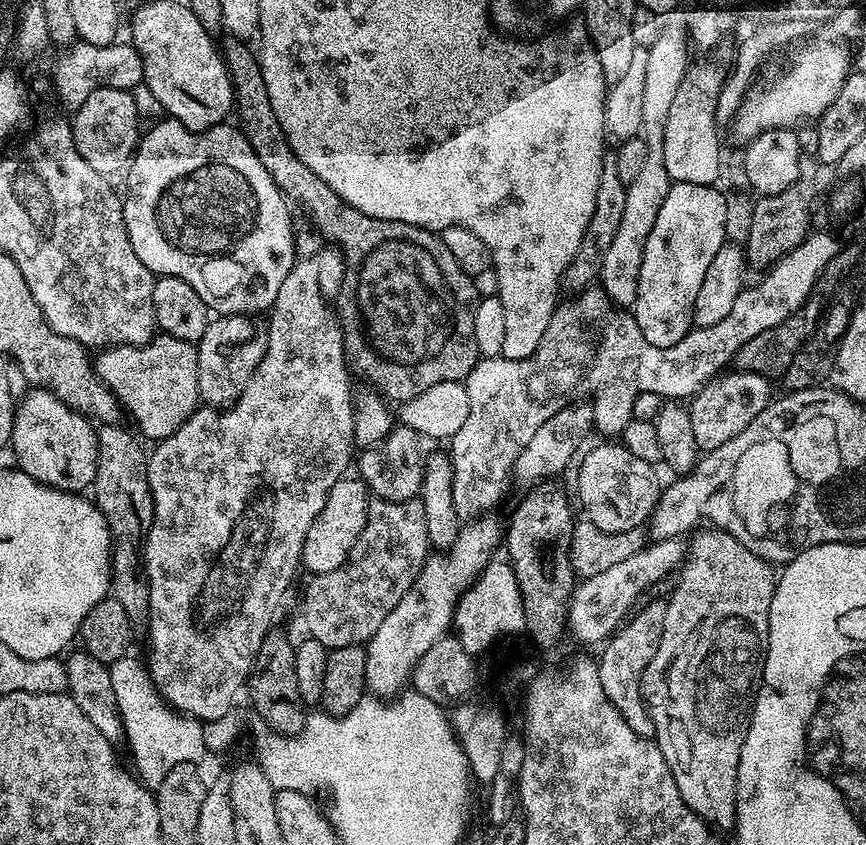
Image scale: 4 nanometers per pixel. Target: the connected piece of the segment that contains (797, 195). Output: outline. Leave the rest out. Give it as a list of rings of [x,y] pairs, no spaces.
[[[802,174],[790,186],[790,190],[782,190],[782,194],[761,196],[752,208],[752,217],[748,220],[748,244],[746,243],[746,260],[761,270],[767,269],[787,254],[794,251],[808,236],[812,220],[812,199],[816,196],[816,188],[808,174]]]

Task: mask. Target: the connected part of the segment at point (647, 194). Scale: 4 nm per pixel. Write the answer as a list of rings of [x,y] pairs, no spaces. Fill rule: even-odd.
[[[665,27],[658,42],[654,42],[654,46],[647,49],[640,136],[646,144],[648,157],[634,180],[626,184],[626,206],[623,207],[622,220],[618,224],[618,230],[615,231],[614,240],[607,249],[605,258],[602,259],[598,277],[599,287],[604,289],[609,300],[624,310],[635,305],[638,274],[642,270],[646,238],[650,236],[650,230],[654,228],[654,218],[658,218],[658,210],[662,210],[662,202],[666,202],[666,194],[674,183],[666,174],[666,166],[662,162],[662,138],[666,130],[666,117],[670,115],[670,105],[674,103],[674,94],[678,91],[678,86],[682,86],[682,78],[690,63],[688,48],[690,49],[690,44],[683,27]]]

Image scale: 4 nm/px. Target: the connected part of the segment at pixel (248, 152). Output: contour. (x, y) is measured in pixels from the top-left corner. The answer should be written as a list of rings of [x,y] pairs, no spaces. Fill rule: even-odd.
[[[171,118],[151,126],[145,136],[143,133],[139,137],[138,147],[130,157],[128,189],[122,192],[130,242],[139,245],[152,224],[172,232],[174,243],[181,244],[190,255],[200,256],[196,260],[196,273],[191,273],[190,279],[200,300],[206,302],[213,313],[242,316],[271,309],[297,257],[292,216],[288,213],[290,204],[284,193],[274,178],[266,174],[266,166],[258,162],[258,154],[254,154],[239,127],[228,128],[227,123],[222,123],[204,132],[191,132]]]

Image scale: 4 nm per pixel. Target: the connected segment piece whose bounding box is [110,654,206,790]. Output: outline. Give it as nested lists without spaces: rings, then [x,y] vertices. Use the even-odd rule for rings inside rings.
[[[125,654],[122,658],[115,660],[110,665],[110,682],[114,684],[114,698],[118,700],[118,710],[124,723],[124,739],[127,747],[132,747],[132,756],[136,759],[135,771],[149,789],[155,790],[162,782],[162,778],[166,778],[166,774],[174,770],[174,766],[201,763],[200,759],[206,756],[203,727],[191,718],[181,718],[169,711],[160,698],[160,691],[152,684],[147,667],[141,661],[139,664],[132,654]]]

